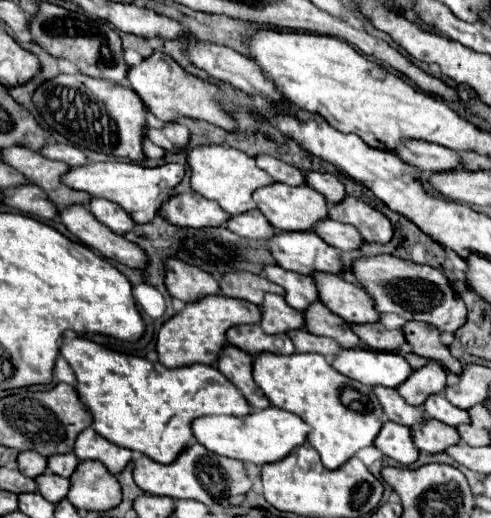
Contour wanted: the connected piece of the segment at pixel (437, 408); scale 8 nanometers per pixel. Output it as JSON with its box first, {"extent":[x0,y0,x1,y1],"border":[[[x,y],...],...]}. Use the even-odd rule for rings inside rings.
{"extent":[425,394,469,428],"border":[[[443,394],[429,396],[429,400],[425,402],[425,412],[431,418],[435,418],[447,426],[453,426],[453,428],[457,428],[459,424],[469,424],[469,414],[465,410],[449,404],[449,400],[445,400]]]}

